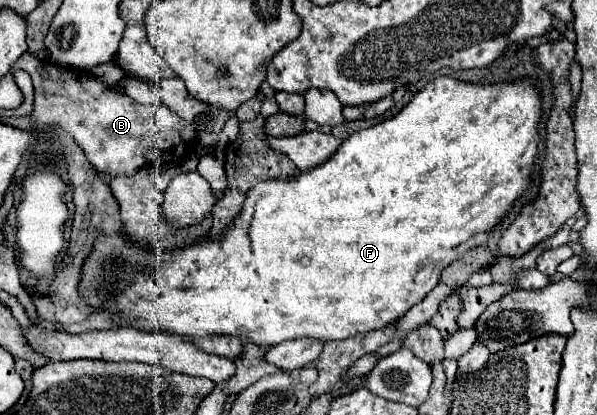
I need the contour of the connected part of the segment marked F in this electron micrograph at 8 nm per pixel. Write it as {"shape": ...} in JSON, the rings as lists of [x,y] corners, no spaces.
{"shape":[[[437,77],[435,81],[425,85],[419,93],[415,93],[415,97],[391,119],[385,119],[369,129],[359,129],[353,135],[349,135],[343,141],[343,145],[339,145],[339,149],[323,165],[309,169],[309,173],[297,173],[289,181],[271,179],[253,185],[247,193],[241,213],[225,227],[225,231],[219,237],[203,237],[195,245],[165,251],[157,243],[139,245],[137,241],[125,237],[123,231],[111,235],[97,233],[93,251],[83,261],[81,267],[79,297],[83,299],[85,305],[95,309],[97,313],[109,311],[115,323],[125,327],[137,327],[141,331],[163,331],[183,337],[231,335],[231,337],[243,337],[259,347],[271,347],[281,341],[301,339],[301,337],[311,337],[319,341],[341,341],[357,333],[383,329],[389,323],[395,323],[399,317],[403,317],[403,313],[407,313],[407,309],[411,309],[415,303],[419,303],[439,283],[441,271],[471,247],[467,241],[477,233],[489,233],[501,221],[501,217],[511,209],[515,199],[519,199],[521,193],[529,187],[529,177],[539,145],[539,133],[537,133],[539,111],[541,111],[541,95],[533,79],[499,83],[499,85],[475,85],[475,83],[457,81],[453,77]]]}

